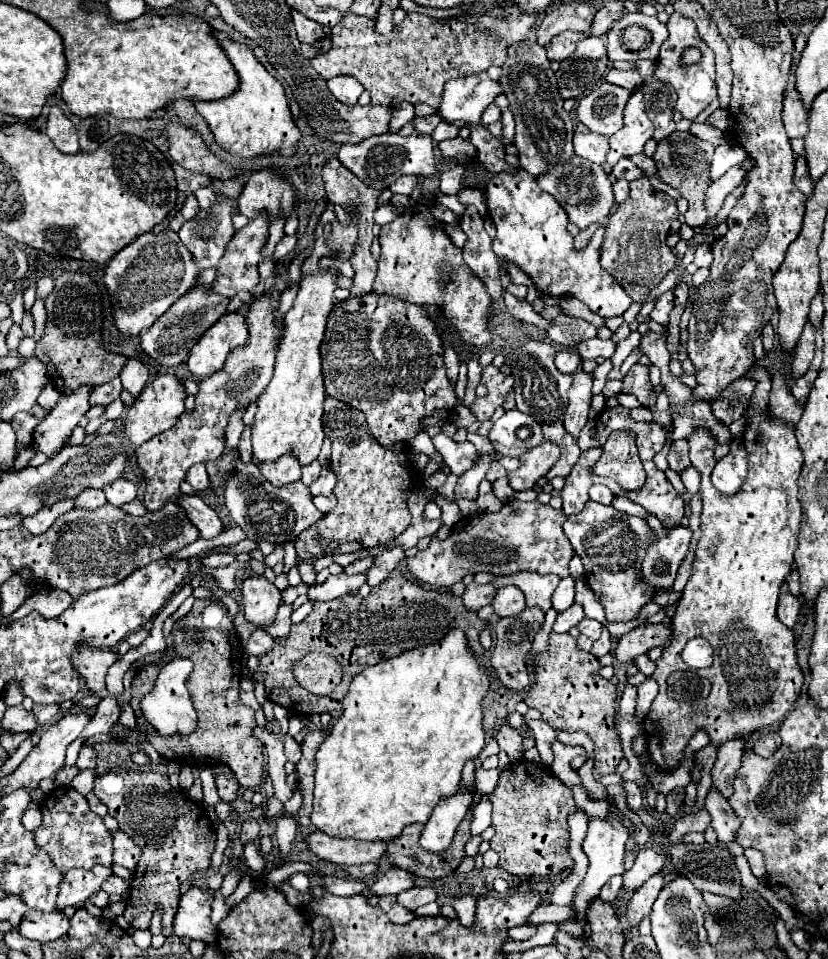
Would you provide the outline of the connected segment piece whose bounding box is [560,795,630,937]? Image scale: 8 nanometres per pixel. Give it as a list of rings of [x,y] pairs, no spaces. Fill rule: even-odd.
[[[608,795],[608,815],[606,817],[592,817],[590,819],[590,825],[588,825],[588,835],[586,835],[586,839],[584,839],[584,853],[588,855],[588,859],[590,859],[590,867],[588,867],[588,873],[586,873],[586,877],[584,877],[584,881],[578,885],[578,889],[576,889],[576,897],[574,897],[574,907],[578,909],[578,917],[576,919],[570,919],[570,921],[564,921],[560,927],[566,931],[566,933],[570,933],[572,937],[580,937],[580,935],[584,935],[584,927],[582,927],[582,921],[584,921],[584,917],[586,917],[586,907],[588,907],[588,903],[600,893],[600,889],[602,889],[602,885],[612,877],[612,875],[623,875],[624,871],[624,863],[622,863],[622,859],[624,859],[624,847],[626,847],[626,841],[628,841],[628,837],[630,837],[630,831],[628,831],[628,827],[616,817],[616,813],[614,813],[614,797],[612,795]]]

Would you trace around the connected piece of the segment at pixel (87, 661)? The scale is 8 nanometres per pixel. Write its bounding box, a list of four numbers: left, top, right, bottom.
[72,643,119,697]

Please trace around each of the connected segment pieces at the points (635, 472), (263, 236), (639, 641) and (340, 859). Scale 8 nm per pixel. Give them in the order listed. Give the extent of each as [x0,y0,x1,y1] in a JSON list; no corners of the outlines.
[[592,433,646,489],[214,211,268,297],[614,617,674,663],[308,831,388,865]]

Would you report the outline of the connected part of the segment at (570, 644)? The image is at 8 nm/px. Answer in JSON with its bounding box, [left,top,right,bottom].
[526,633,624,781]

